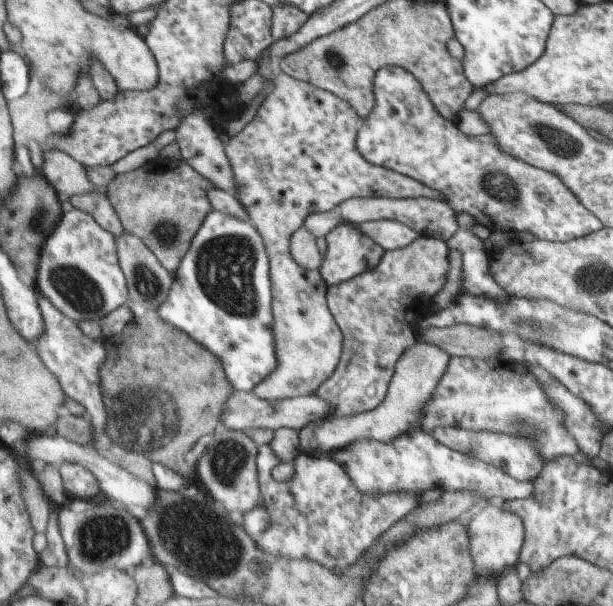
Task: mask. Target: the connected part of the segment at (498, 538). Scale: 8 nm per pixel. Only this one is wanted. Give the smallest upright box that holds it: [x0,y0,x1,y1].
[466,502,524,577]

